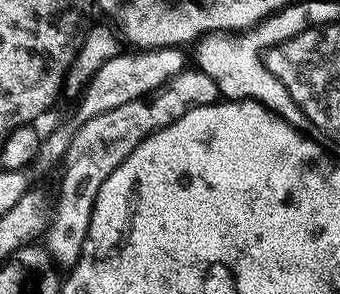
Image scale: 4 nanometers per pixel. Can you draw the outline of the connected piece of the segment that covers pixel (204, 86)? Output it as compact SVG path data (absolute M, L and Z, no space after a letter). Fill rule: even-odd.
M190 66L150 95L99 114L76 131L64 159L66 173L62 176L62 197L59 200L57 197L54 217L44 233L46 250L63 269L73 268L84 250L84 242L90 237L96 194L100 194L100 186L104 186L108 174L112 174L112 170L116 170L116 166L120 166L120 162L124 162L124 158L128 158L128 154L132 154L132 150L136 150L136 146L140 146L144 138L176 122L176 118L184 118L188 110L212 106L219 103L219 100L220 93L216 82L197 66Z

